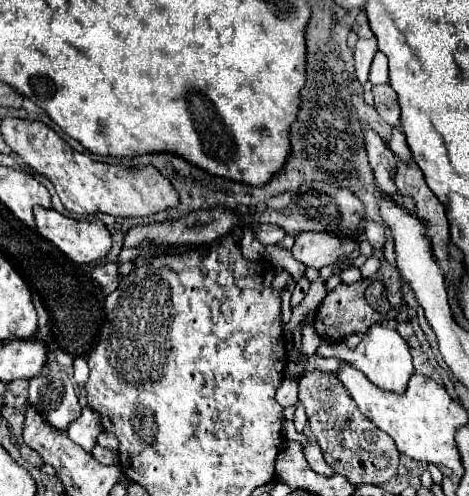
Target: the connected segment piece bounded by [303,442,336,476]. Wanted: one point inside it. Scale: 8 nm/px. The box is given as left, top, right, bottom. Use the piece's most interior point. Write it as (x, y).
(312, 452)

